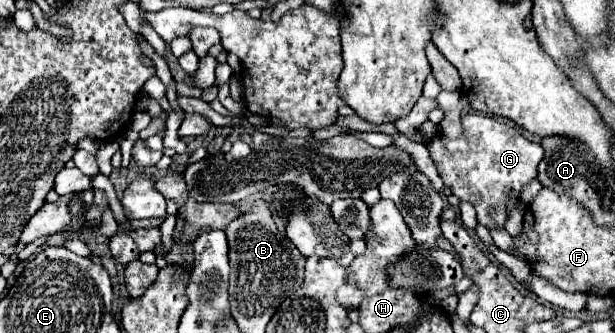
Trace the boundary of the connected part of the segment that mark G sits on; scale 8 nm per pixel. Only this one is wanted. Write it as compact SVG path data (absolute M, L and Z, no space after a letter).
M463 115L463 129L465 133L459 139L447 139L443 135L437 135L429 143L431 157L439 169L439 175L447 187L451 187L453 195L457 195L461 201L469 201L477 209L477 219L485 227L503 227L507 217L507 197L511 193L519 195L523 185L527 185L533 177L537 177L537 165L543 159L543 147L539 143L533 143L525 139L515 127L495 121L487 115Z

